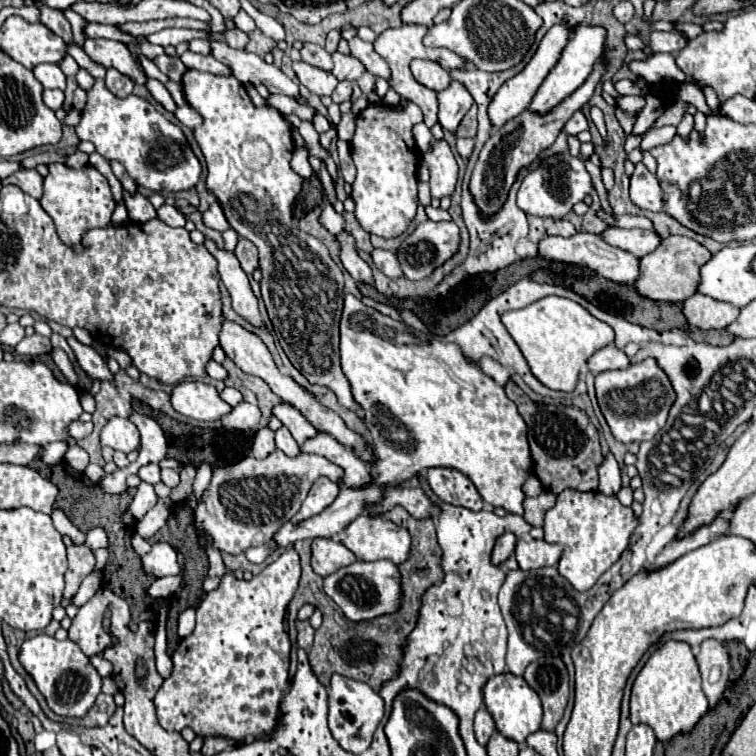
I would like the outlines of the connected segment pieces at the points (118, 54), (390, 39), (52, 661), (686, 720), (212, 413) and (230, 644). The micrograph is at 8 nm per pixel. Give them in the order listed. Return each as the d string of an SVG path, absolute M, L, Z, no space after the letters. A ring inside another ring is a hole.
M86 40L82 48L94 62L106 68L116 68L120 74L128 76L134 84L142 84L142 86L146 84L148 78L126 44L114 40Z
M402 24L398 28L388 28L384 30L376 40L374 40L374 50L388 62L390 66L390 86L400 94L400 98L414 102L416 106L420 106L422 110L424 123L428 128L431 128L438 121L438 100L436 100L436 92L428 90L426 86L420 86L420 82L414 80L412 72L410 72L410 62L414 58L426 56L428 60L438 62L442 68L452 70L452 68L468 68L468 62L461 56L456 56L454 52L446 50L446 48L428 48L422 44L422 38L428 30L424 26L416 26L416 24Z
M38 634L34 638L26 638L20 646L18 660L24 670L32 676L34 684L46 698L48 706L58 716L68 718L84 718L88 710L94 706L96 696L100 694L100 682L96 668L90 664L88 656L80 650L80 646L72 640L56 640L48 634Z
M664 642L634 680L630 694L630 720L632 724L652 726L658 740L668 742L680 732L688 732L708 710L708 698L700 688L700 670L696 658L686 642Z
M200 380L178 382L172 388L170 404L176 412L196 420L218 420L232 408L220 398L214 386Z
M292 546L284 550L278 560L268 564L252 580L238 580L226 574L216 590L212 590L196 610L196 628L190 636L182 638L172 654L172 674L162 682L156 692L154 704L158 722L170 732L180 732L190 726L198 736L220 736L244 742L248 736L260 740L274 732L282 710L282 694L290 688L290 636L284 630L286 608L298 588L300 560Z

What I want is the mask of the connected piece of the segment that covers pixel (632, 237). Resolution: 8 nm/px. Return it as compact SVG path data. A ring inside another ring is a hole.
M608 226L604 232L600 232L600 238L606 240L610 246L616 246L638 258L646 256L662 240L652 230L626 230L626 228L616 228L616 226Z

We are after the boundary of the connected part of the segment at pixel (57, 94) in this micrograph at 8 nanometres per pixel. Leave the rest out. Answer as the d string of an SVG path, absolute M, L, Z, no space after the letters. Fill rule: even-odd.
M44 90L44 104L50 110L60 110L64 104L64 92L62 90Z

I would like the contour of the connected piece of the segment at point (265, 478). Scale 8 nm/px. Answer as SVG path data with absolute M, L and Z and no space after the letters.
M278 448L272 454L268 454L266 458L246 456L236 464L222 466L222 468L216 468L212 472L210 486L202 494L200 504L194 512L194 524L196 524L198 530L202 530L210 536L214 548L218 548L220 552L242 554L242 552L246 552L246 548L264 546L280 530L280 526L286 524L300 510L300 504L304 502L312 482L318 476L326 476L332 482L342 482L344 480L344 470L338 464L334 464L328 458L322 458L318 454L300 454L296 458L288 458Z

